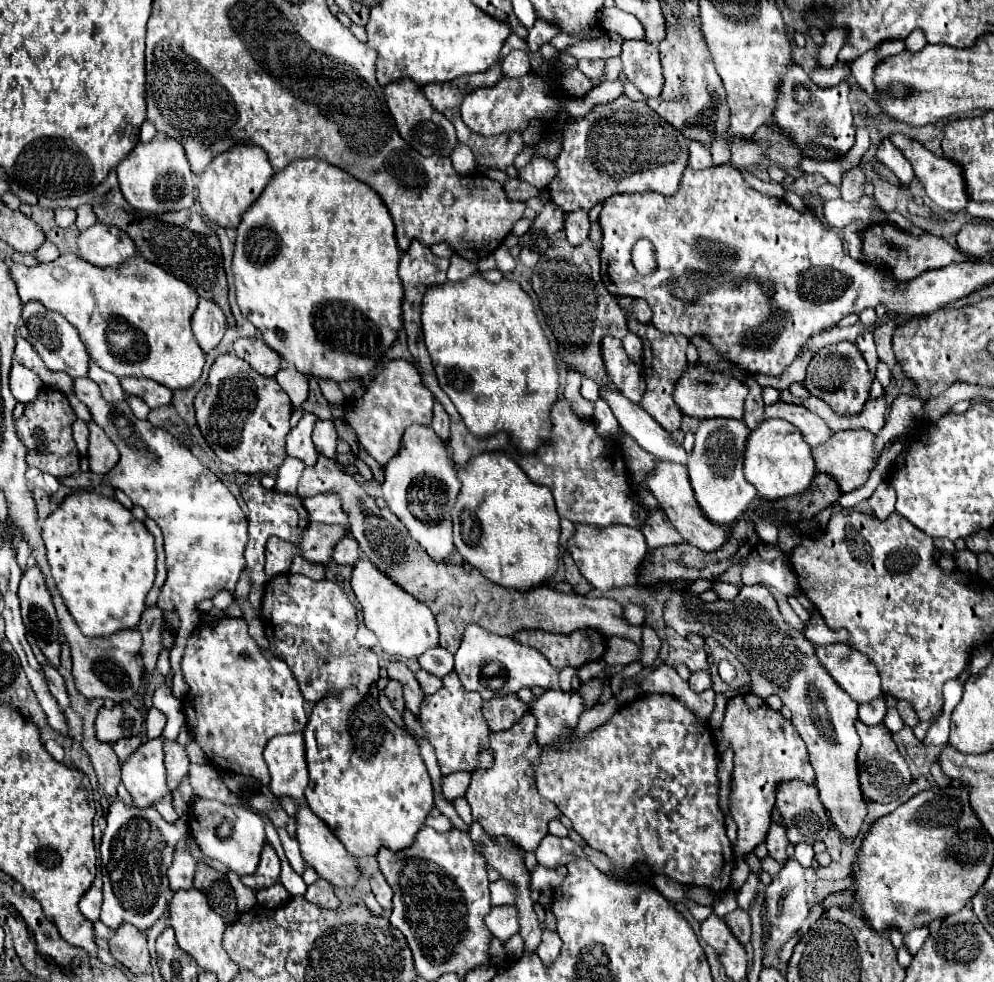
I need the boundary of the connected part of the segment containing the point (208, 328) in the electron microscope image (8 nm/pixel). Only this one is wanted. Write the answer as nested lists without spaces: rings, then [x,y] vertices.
[[[200,299],[194,315],[192,315],[192,329],[194,335],[202,347],[204,353],[212,351],[224,337],[224,331],[228,329],[226,317],[222,309],[206,299]]]

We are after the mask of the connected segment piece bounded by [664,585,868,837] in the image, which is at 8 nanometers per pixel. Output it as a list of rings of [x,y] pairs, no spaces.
[[[752,585],[752,587],[742,587],[738,597],[732,601],[718,599],[714,603],[700,603],[698,597],[686,599],[682,597],[680,591],[672,591],[672,597],[664,609],[664,619],[666,625],[672,627],[682,637],[686,637],[686,633],[700,633],[702,637],[716,639],[724,649],[734,653],[738,661],[744,665],[744,669],[748,671],[748,675],[752,677],[752,693],[756,693],[758,697],[776,695],[782,699],[784,707],[792,711],[792,725],[796,727],[796,731],[800,733],[800,737],[808,747],[810,761],[816,771],[816,787],[820,793],[820,801],[830,811],[830,819],[836,825],[836,829],[846,837],[854,837],[860,831],[860,825],[868,813],[868,803],[862,797],[858,775],[856,775],[856,753],[860,747],[860,739],[856,735],[854,723],[858,719],[858,703],[852,701],[852,697],[848,697],[848,693],[844,693],[844,689],[840,689],[836,681],[832,681],[830,673],[826,673],[826,669],[820,665],[816,657],[816,649],[806,639],[806,635],[790,627],[782,619],[772,593],[764,585]]]

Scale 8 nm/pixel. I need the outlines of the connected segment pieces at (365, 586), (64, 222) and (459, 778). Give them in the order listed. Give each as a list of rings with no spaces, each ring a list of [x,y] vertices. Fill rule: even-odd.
[[[360,557],[354,563],[352,571],[352,591],[362,607],[364,625],[378,637],[382,649],[392,657],[416,659],[426,649],[438,645],[438,627],[430,609],[416,601],[410,593],[404,593],[392,579],[384,577],[380,569],[376,569],[366,557]]]
[[[54,209],[56,225],[60,227],[70,227],[76,221],[76,211],[74,209]]]
[[[458,771],[458,773],[442,777],[442,793],[450,801],[462,797],[468,791],[468,785],[470,785],[470,773],[468,771]]]

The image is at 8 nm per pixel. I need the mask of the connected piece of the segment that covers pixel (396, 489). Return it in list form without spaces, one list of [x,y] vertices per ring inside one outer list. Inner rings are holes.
[[[410,425],[404,431],[402,447],[384,467],[382,483],[388,509],[402,521],[410,537],[436,563],[446,563],[456,549],[452,541],[452,507],[460,493],[456,469],[448,457],[448,447],[430,425]]]

